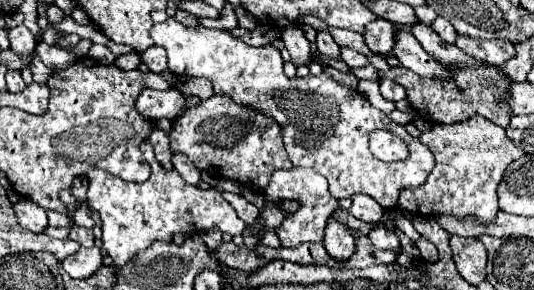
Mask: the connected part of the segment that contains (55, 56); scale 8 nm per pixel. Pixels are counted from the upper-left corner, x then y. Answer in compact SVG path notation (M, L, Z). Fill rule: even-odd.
M43 41L36 45L35 51L49 69L65 69L77 59L77 55L71 49L57 49Z

